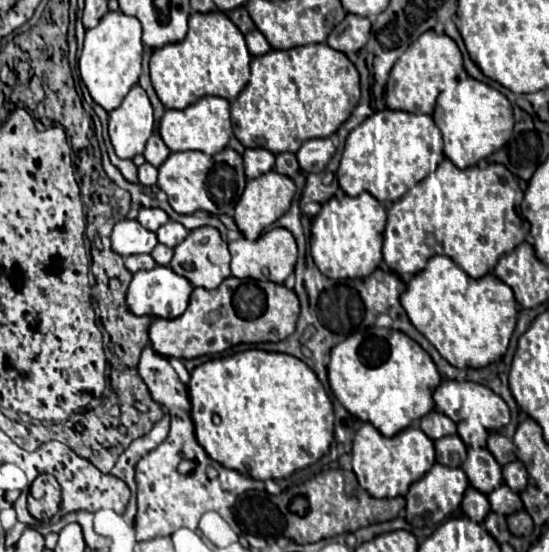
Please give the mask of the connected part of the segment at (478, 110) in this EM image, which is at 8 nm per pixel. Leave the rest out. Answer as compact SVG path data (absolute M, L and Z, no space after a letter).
M474 78L460 80L454 88L444 90L438 96L432 118L442 132L444 156L452 160L460 170L476 166L480 160L500 150L510 141L514 127L513 108L508 98L492 86Z

